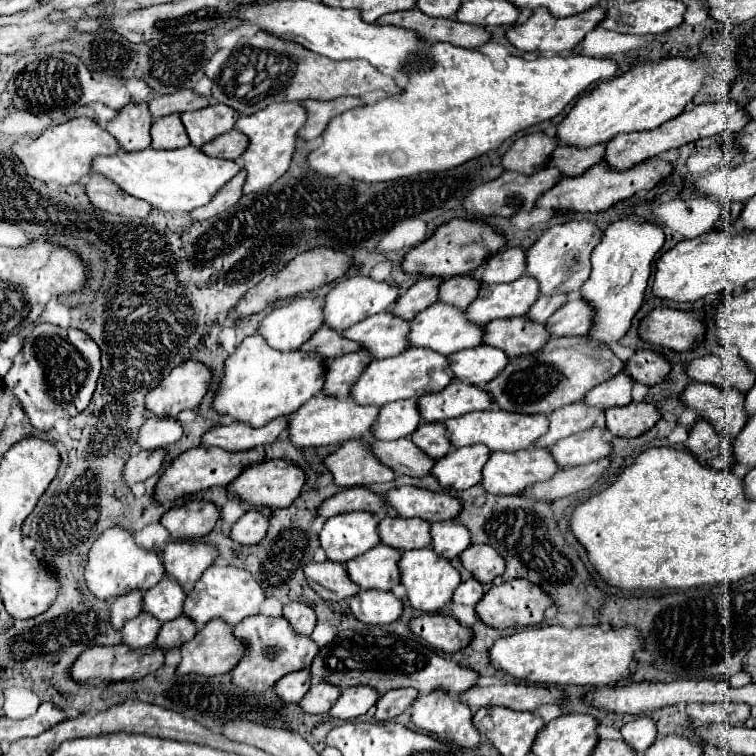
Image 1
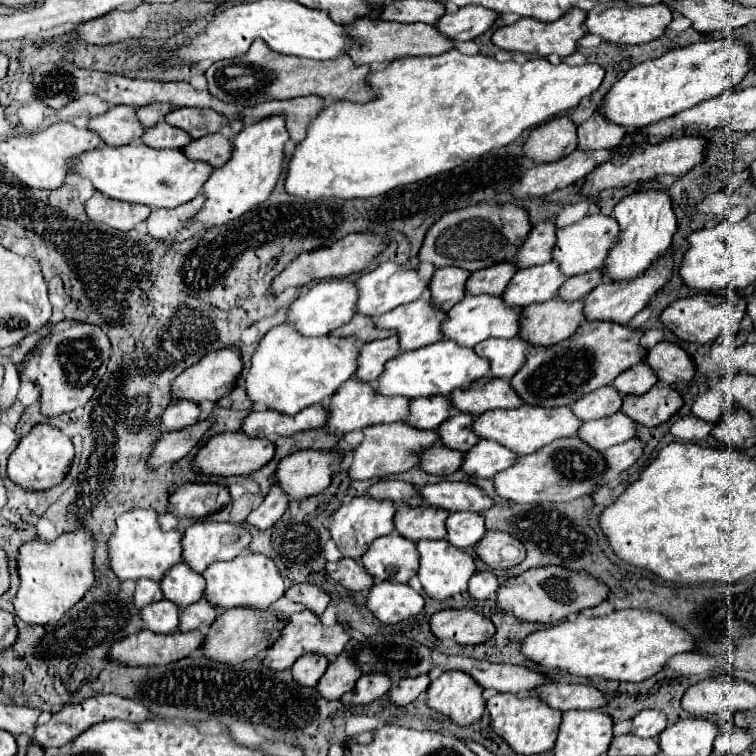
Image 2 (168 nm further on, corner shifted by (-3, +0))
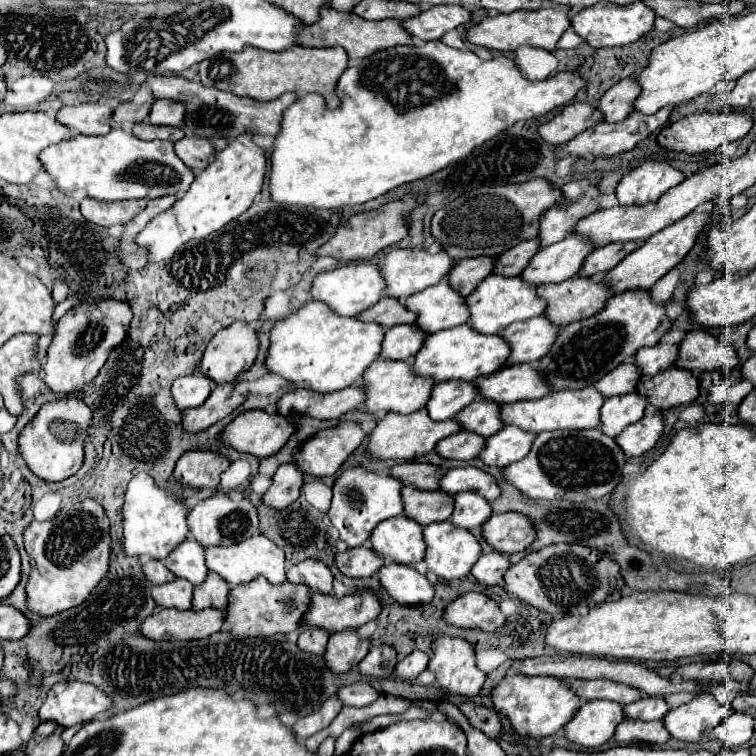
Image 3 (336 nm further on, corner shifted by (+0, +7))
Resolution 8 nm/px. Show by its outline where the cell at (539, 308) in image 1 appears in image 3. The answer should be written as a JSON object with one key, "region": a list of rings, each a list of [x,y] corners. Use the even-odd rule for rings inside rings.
{"region":[[[616,242],[616,244],[610,244],[610,246],[596,248],[588,254],[588,258],[584,260],[584,264],[582,264],[582,268],[578,270],[576,276],[594,278],[594,276],[606,274],[634,248],[636,248],[636,242]]]}

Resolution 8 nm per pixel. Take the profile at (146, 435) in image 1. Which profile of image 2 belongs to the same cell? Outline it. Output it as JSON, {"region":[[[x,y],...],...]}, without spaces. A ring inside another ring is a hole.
{"region":[[[173,399],[161,417],[161,427],[165,431],[183,429],[187,425],[193,425],[195,421],[199,421],[199,405],[187,399]]]}

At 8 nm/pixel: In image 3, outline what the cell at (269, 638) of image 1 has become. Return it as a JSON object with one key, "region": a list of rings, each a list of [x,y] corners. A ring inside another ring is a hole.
{"region":[[[370,590],[360,594],[334,598],[314,592],[310,606],[302,616],[302,626],[322,626],[326,632],[334,634],[340,630],[358,630],[366,622],[380,614],[380,602]]]}

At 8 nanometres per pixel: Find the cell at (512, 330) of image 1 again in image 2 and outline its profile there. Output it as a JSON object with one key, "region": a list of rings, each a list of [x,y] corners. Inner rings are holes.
{"region":[[[549,299],[543,303],[535,303],[523,309],[523,325],[519,337],[533,341],[533,345],[555,345],[567,337],[571,337],[577,327],[585,321],[583,315],[583,301],[563,301],[563,299]]]}

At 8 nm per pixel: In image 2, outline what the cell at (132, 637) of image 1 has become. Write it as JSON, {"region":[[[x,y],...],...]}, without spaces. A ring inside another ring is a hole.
{"region":[[[167,599],[153,601],[141,611],[143,627],[151,629],[153,633],[173,633],[179,625],[179,613],[181,613],[181,607],[173,601],[167,601]]]}

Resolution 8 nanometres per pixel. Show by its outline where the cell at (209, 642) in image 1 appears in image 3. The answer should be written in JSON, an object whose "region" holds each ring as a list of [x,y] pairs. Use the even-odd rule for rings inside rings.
{"region":[[[254,578],[252,582],[230,590],[228,608],[226,608],[226,624],[230,624],[230,634],[234,638],[268,638],[272,634],[288,634],[288,632],[300,628],[300,618],[306,612],[308,604],[310,604],[310,596],[308,596],[306,586],[290,584],[290,582],[274,586],[266,578]]]}

